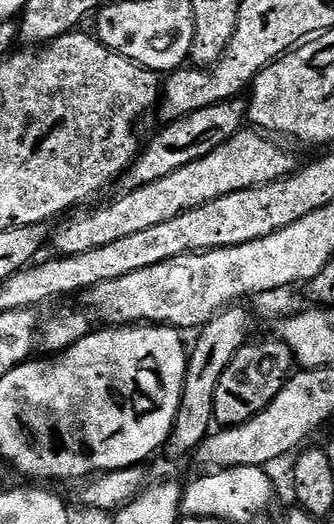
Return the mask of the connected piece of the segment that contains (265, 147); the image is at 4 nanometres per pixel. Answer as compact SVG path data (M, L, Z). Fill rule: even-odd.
M254 128L238 130L232 140L224 140L224 144L220 144L220 148L212 148L208 156L200 156L200 160L192 160L192 164L184 164L184 168L176 168L176 172L160 180L152 180L152 184L126 190L115 202L110 202L99 210L90 210L76 218L67 217L62 220L67 222L59 221L59 226L53 227L48 239L49 245L54 245L55 255L68 258L80 256L80 252L104 248L104 244L113 244L124 236L133 236L135 232L144 232L156 224L164 224L164 220L172 220L192 208L220 200L220 196L286 178L299 169L300 162L273 141L277 142Z

